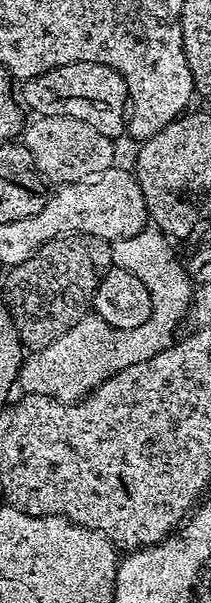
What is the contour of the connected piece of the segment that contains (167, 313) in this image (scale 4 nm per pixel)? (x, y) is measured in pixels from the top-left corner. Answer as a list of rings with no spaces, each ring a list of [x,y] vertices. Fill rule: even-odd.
[[[145,228],[137,232],[137,236],[129,236],[111,242],[111,260],[118,269],[131,270],[149,288],[151,299],[153,300],[153,312],[141,328],[132,330],[118,330],[105,320],[94,316],[82,318],[65,336],[57,336],[53,344],[45,348],[28,353],[23,359],[19,369],[18,389],[23,394],[44,394],[50,398],[56,398],[59,402],[78,402],[81,398],[86,398],[91,391],[96,390],[105,380],[112,378],[117,372],[129,368],[129,364],[141,364],[141,360],[149,360],[157,356],[167,346],[176,341],[177,333],[175,329],[179,326],[179,321],[183,317],[188,317],[193,306],[193,283],[190,275],[187,274],[187,267],[184,259],[175,255],[175,250],[171,246],[166,234],[155,228]]]

